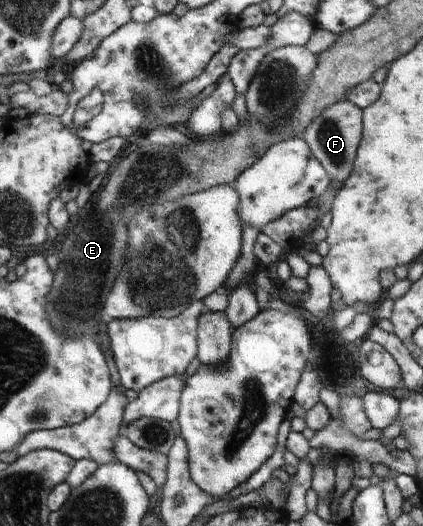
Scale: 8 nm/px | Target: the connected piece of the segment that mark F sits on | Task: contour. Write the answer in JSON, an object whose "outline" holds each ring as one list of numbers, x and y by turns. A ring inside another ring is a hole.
{"outline":[[349,100,339,102,330,107,330,112,319,115,316,122,311,123,314,126,310,126,310,130,306,130,302,136,335,184,340,183,342,186,342,180,346,180,352,170,356,148,358,148,358,142,363,135,362,113,362,110,358,110,354,104,350,104],[342,108,344,108,344,112,342,112]]}

